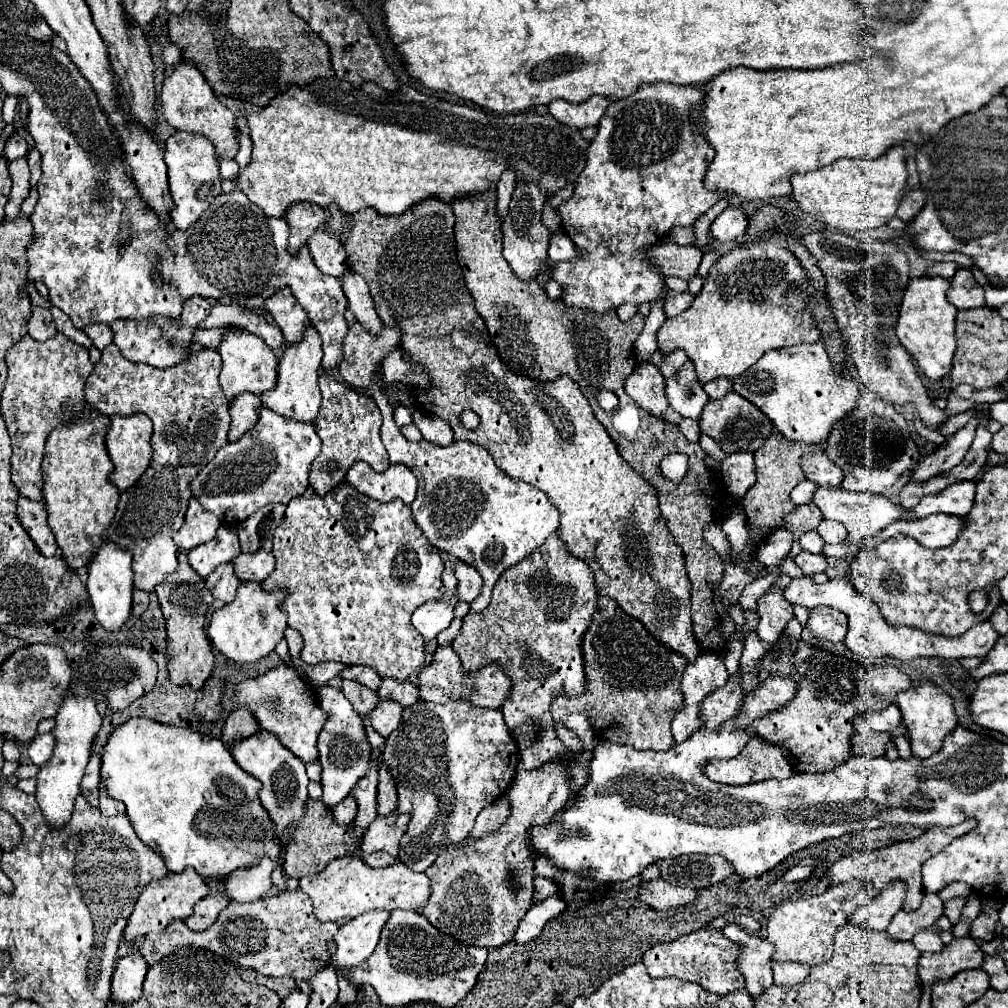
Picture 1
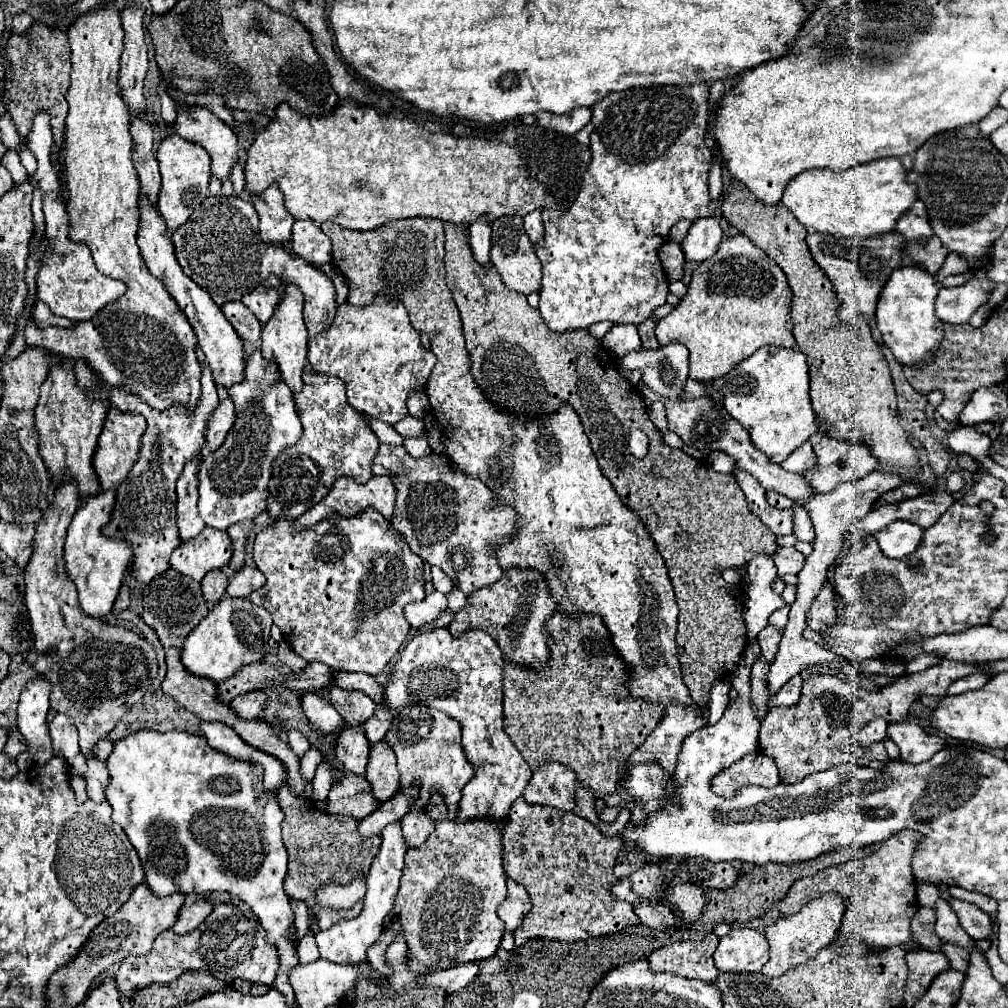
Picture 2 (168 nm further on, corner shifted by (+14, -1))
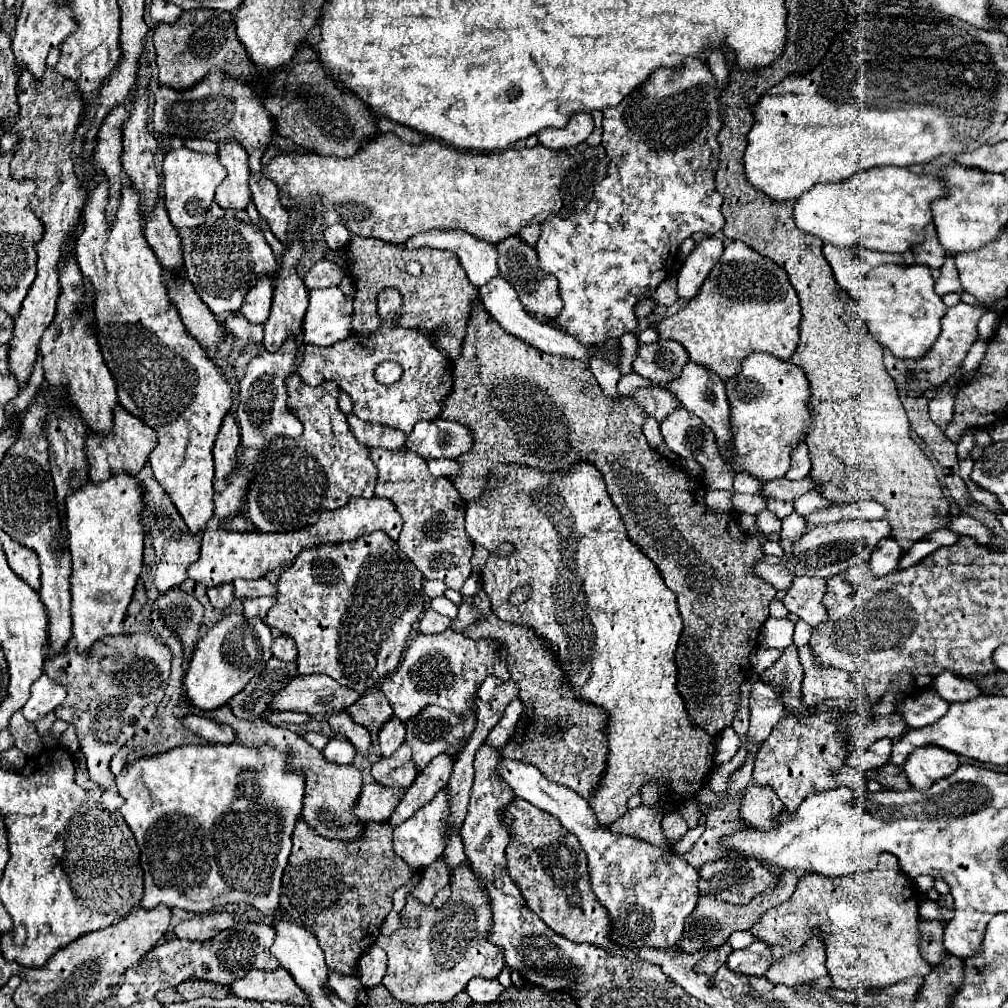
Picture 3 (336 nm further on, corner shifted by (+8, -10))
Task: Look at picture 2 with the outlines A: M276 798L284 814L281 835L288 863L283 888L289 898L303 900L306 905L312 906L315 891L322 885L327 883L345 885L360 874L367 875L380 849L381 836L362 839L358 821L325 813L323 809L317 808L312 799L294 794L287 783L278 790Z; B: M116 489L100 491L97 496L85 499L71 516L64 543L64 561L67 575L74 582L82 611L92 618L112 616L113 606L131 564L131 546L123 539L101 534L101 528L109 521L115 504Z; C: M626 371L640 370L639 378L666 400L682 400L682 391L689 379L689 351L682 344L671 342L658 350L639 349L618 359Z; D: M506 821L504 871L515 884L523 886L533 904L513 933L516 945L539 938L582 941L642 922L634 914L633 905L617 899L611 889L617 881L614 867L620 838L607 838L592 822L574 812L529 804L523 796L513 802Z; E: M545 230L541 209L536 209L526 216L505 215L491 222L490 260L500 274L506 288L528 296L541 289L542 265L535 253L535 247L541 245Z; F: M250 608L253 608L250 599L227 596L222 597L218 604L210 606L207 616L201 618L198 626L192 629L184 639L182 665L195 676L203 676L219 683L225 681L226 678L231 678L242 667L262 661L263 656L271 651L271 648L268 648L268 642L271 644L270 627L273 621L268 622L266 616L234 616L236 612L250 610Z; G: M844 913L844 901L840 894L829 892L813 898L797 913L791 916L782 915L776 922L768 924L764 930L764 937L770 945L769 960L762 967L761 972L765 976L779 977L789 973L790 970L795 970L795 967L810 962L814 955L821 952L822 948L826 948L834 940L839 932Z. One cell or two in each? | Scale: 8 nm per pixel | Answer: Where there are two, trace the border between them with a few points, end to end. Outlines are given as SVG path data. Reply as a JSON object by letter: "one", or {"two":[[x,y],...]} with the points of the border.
{"A":"one","B":"one","C":"one","D":"one","E":{"two":[[523,216],[523,228],[527,238],[534,247]]},"F":"one","G":"one"}

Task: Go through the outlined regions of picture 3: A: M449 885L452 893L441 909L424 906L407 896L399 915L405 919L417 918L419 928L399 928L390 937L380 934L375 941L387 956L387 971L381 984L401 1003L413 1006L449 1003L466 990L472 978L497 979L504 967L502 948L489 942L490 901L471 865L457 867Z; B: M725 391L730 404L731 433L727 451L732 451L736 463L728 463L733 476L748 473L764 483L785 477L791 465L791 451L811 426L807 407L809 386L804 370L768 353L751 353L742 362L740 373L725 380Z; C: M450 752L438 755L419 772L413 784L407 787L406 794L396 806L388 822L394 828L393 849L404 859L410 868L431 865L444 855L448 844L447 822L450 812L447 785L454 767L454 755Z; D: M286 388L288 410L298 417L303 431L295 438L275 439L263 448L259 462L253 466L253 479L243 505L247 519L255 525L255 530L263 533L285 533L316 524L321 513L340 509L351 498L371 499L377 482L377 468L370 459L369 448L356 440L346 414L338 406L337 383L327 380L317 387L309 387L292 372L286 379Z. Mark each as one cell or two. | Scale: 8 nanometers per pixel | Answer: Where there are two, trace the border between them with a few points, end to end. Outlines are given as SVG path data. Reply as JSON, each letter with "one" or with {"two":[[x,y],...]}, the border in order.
{"A":"one","B":"one","C":{"two":[[446,788],[442,787],[438,790],[421,807],[394,828]]},"D":"one"}

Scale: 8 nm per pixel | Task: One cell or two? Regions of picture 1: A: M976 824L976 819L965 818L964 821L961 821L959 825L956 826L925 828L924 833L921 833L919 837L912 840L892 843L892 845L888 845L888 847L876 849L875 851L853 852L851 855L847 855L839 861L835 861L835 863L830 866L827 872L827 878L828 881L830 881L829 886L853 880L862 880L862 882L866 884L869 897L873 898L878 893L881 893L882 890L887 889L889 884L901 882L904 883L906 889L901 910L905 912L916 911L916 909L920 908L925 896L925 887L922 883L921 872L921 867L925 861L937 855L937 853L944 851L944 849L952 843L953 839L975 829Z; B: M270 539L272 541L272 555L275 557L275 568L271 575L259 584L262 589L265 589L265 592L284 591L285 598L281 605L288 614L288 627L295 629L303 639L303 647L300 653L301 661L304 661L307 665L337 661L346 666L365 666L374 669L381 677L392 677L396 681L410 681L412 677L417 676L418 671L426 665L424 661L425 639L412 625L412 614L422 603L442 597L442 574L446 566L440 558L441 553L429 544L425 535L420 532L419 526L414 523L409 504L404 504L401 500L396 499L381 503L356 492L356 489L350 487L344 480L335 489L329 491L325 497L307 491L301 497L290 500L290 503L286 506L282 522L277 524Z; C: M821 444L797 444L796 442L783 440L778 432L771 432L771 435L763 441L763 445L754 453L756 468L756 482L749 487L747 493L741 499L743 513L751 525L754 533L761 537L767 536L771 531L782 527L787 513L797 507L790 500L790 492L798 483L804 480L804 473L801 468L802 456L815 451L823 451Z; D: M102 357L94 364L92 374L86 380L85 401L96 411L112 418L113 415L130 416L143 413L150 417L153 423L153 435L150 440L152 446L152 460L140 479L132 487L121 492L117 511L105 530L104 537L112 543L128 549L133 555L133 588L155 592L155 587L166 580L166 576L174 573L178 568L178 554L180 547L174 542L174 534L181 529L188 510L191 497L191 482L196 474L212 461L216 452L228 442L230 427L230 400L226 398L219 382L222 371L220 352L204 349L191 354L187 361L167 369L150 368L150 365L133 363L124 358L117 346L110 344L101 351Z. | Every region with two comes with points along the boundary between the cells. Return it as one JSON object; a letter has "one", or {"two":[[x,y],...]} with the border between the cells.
{"A":"one","B":"one","C":"one","D":"one"}

